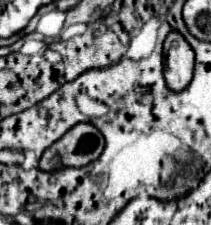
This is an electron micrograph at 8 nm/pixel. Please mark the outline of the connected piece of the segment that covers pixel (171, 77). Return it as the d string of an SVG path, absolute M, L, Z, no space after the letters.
M172 31L164 41L164 77L172 91L182 91L194 71L194 53L182 33Z

